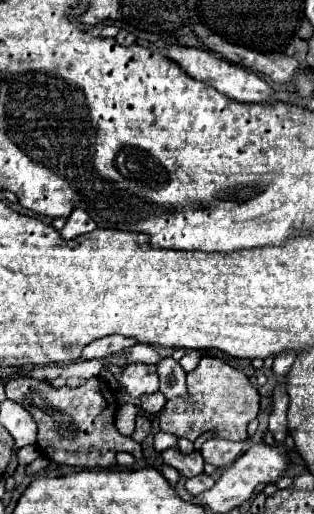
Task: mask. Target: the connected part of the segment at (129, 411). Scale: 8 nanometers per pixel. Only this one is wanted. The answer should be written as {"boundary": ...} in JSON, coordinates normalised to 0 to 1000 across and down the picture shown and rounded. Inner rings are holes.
{"boundary":[[[385,786],[373,798],[373,817],[366,829],[392,848],[417,848],[430,837],[430,809],[436,809],[443,794],[430,786]]]}

